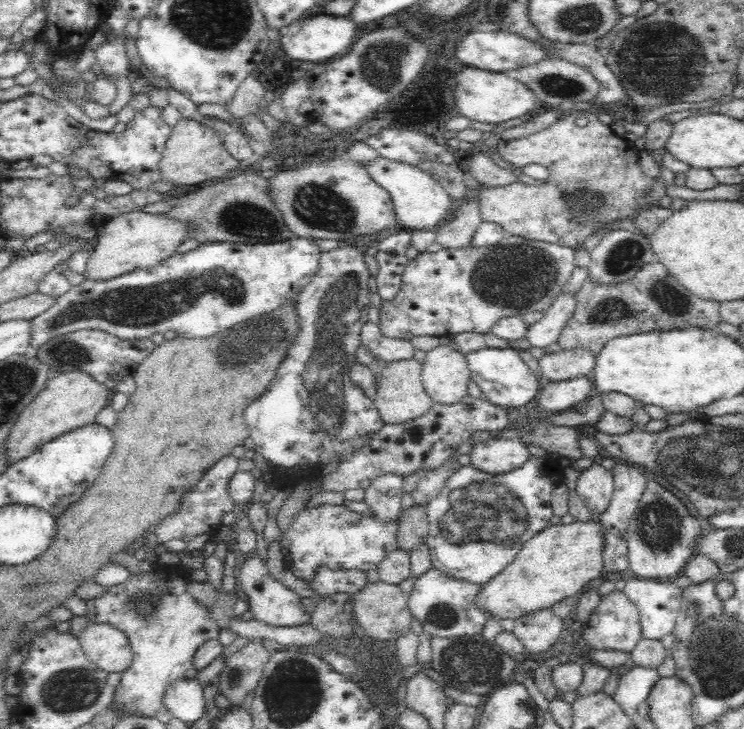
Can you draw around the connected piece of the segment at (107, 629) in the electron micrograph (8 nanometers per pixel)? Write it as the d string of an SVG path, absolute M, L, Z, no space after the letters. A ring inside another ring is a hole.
M89 622L78 634L86 659L109 672L124 672L133 662L126 633L106 623Z

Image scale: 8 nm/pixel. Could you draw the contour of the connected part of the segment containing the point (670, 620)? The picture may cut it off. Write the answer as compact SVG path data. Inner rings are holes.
M628 580L623 594L638 609L641 633L650 640L672 633L683 591L668 580Z

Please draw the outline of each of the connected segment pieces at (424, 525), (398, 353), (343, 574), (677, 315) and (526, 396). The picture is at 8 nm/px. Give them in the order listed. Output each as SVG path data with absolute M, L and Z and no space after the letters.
M415 504L412 508L404 509L397 522L398 549L409 552L420 544L426 544L426 536L429 534L426 506Z
M371 321L362 325L360 338L361 346L387 363L412 359L415 353L415 348L408 339L398 340L384 336L380 327Z
M318 568L314 574L314 580L310 588L320 597L328 597L332 594L342 593L356 595L368 584L366 572L362 570L334 571L330 568Z
M660 261L644 264L630 280L624 282L600 284L586 280L575 294L575 299L574 314L557 338L562 350L585 348L598 354L609 340L617 336L688 327L708 330L716 328L721 322L720 303L692 294Z
M482 348L478 352L465 354L470 378L480 387L484 393L484 399L499 407L518 408L534 400L539 393L540 384L524 360L517 354L517 350L511 348Z

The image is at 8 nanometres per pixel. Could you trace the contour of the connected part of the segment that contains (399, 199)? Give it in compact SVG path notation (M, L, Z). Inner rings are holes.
M384 157L364 162L362 167L376 184L389 193L394 204L397 222L408 230L434 229L438 224L442 224L448 218L448 214L456 208L455 201L443 186L428 173L420 170L420 167Z

